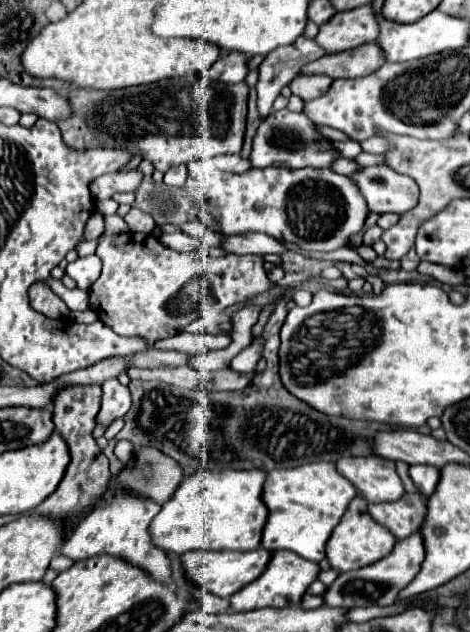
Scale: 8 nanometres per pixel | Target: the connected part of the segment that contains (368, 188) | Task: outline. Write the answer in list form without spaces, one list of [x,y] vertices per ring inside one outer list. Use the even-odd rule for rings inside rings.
[[[388,165],[364,167],[352,177],[358,181],[362,193],[366,193],[366,201],[374,213],[406,213],[418,201],[416,183]]]

